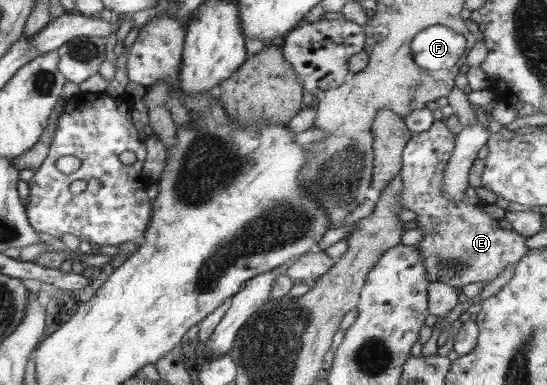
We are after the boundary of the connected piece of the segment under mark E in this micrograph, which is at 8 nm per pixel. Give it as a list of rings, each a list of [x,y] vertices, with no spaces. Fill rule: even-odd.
[[[435,121],[430,129],[423,132],[412,132],[411,138],[408,140],[402,154],[402,168],[398,179],[402,181],[401,189],[401,205],[403,209],[408,209],[412,213],[416,213],[415,219],[420,231],[424,232],[422,241],[417,243],[417,252],[424,264],[427,280],[446,282],[455,288],[462,288],[468,283],[490,283],[496,277],[500,277],[500,273],[515,265],[528,252],[526,245],[527,237],[520,235],[513,229],[503,229],[498,219],[482,210],[483,202],[478,198],[478,193],[474,187],[466,187],[465,196],[459,202],[449,202],[449,199],[443,192],[442,180],[444,180],[444,168],[448,166],[448,159],[452,155],[455,146],[455,133],[452,133],[448,126],[440,121]]]

